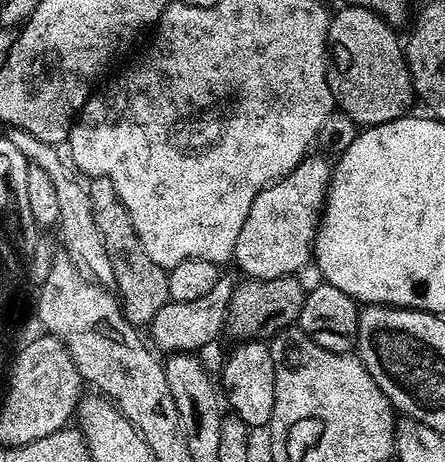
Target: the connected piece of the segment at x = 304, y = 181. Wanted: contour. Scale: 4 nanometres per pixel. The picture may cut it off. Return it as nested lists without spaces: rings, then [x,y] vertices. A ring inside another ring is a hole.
[[[308,155],[303,158],[303,162],[294,169],[287,177],[282,177],[280,181],[275,181],[271,185],[267,185],[257,195],[257,199],[253,199],[253,207],[249,207],[249,215],[245,215],[245,223],[241,227],[241,235],[237,235],[237,247],[235,248],[234,264],[239,264],[239,269],[251,279],[277,279],[278,277],[289,277],[298,274],[301,267],[309,264],[313,257],[315,247],[315,232],[319,230],[319,218],[323,215],[323,205],[327,201],[327,184],[331,181],[332,162],[326,161],[323,157],[314,157]]]

